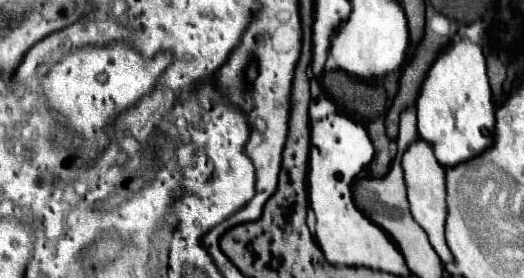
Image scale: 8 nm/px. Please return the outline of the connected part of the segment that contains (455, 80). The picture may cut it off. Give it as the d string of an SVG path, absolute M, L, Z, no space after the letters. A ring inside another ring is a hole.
M459 39L445 49L427 73L417 99L419 137L425 139L443 167L467 163L485 153L495 141L495 105L489 87L485 51L469 39Z

